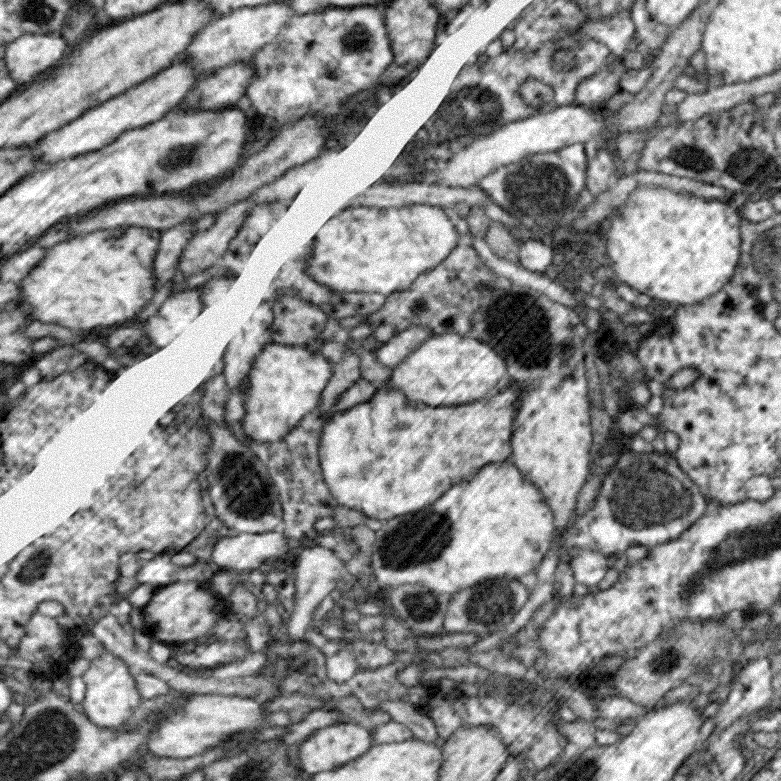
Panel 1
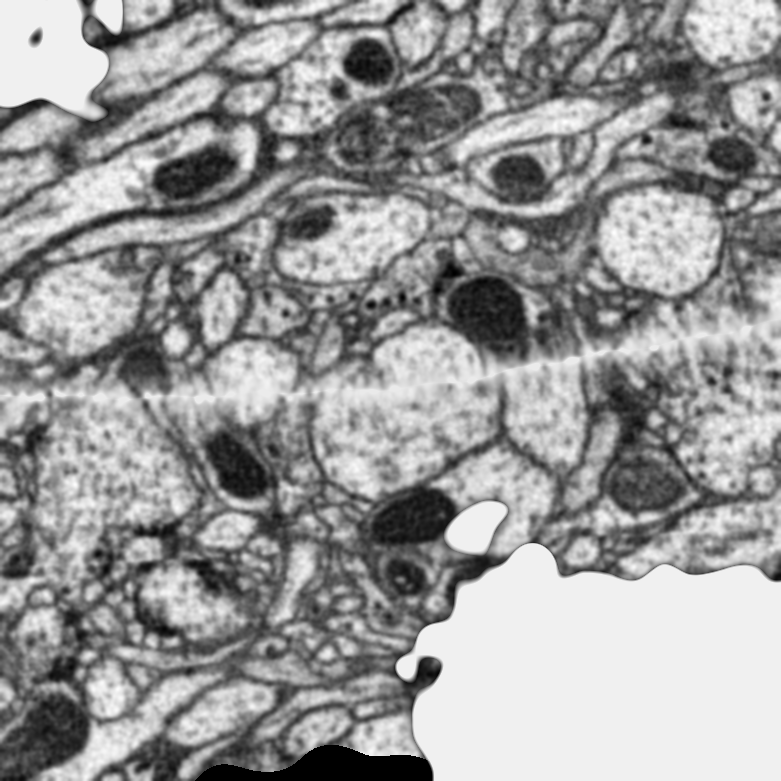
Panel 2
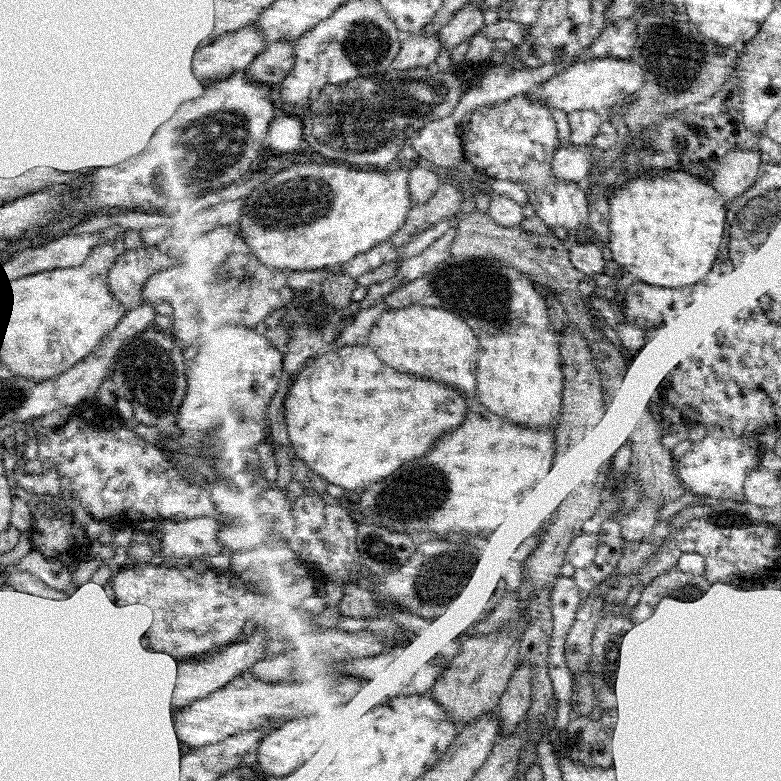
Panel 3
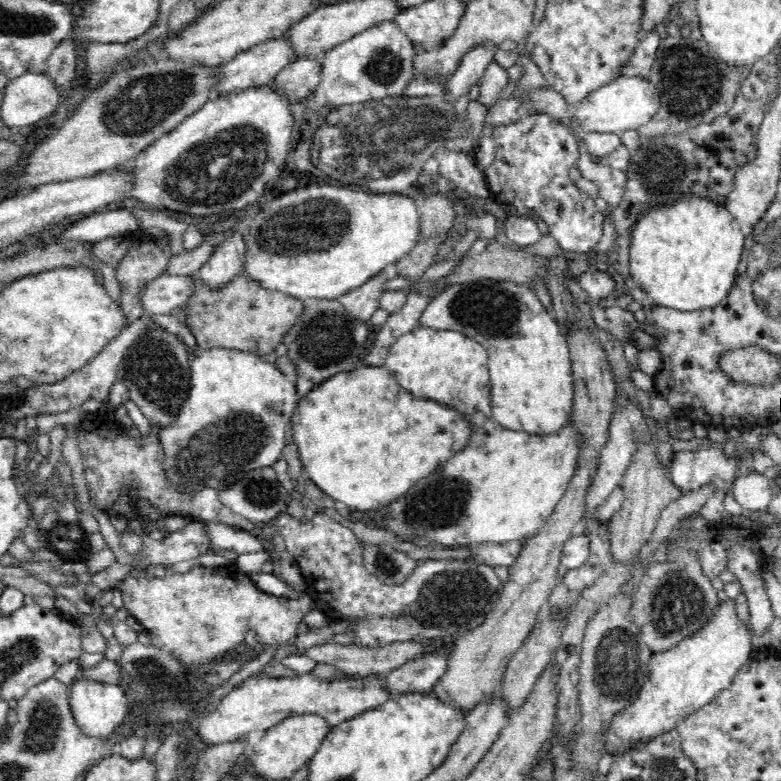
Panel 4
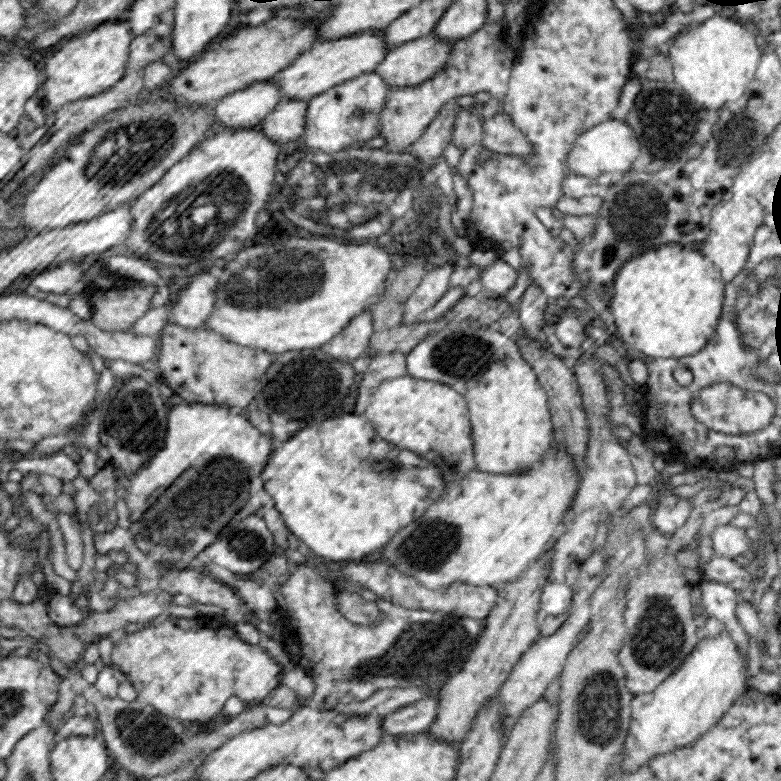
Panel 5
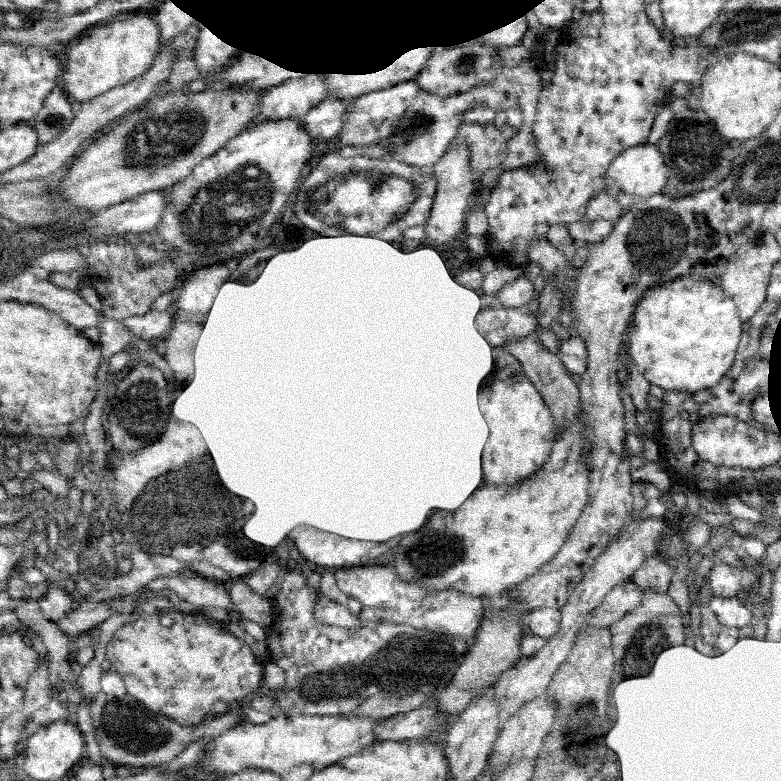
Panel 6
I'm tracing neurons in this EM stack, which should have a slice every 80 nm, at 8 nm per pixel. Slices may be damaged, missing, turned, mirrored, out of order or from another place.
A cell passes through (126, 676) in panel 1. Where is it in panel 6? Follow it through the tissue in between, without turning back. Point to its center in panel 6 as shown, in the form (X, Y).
(50, 753)

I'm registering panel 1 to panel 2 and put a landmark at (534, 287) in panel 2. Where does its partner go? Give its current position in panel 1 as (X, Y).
(558, 302)

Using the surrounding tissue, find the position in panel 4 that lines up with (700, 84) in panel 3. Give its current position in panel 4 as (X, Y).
(715, 105)

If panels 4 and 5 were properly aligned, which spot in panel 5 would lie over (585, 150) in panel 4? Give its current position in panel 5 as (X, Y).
(561, 196)

